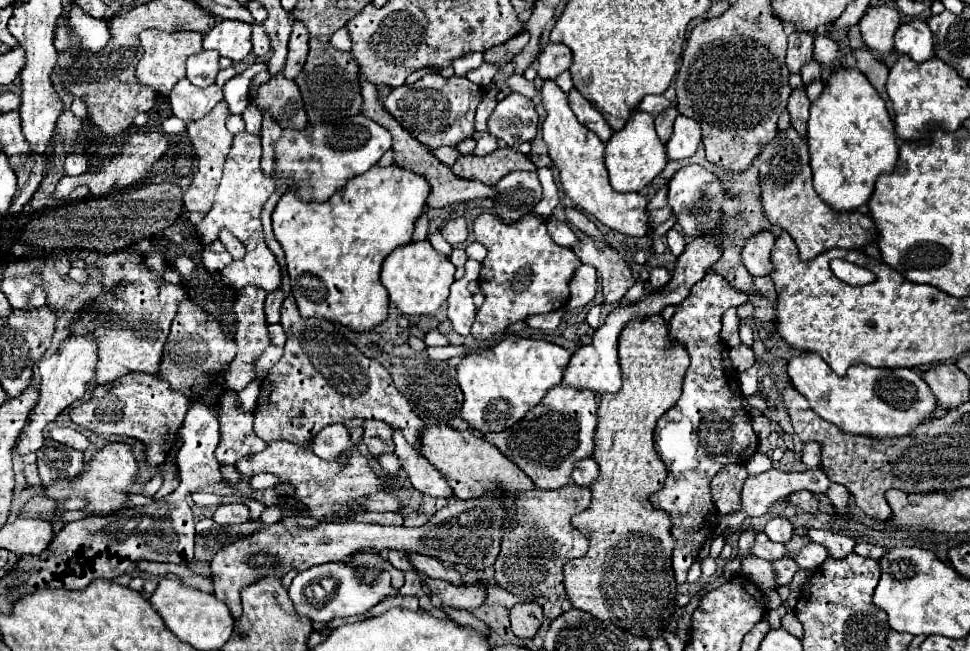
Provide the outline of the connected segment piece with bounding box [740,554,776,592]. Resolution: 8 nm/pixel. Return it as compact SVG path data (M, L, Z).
M752 554L744 556L740 562L742 562L742 570L750 570L750 580L752 580L762 592L766 592L768 588L776 588L772 564L768 564L766 560L760 560L760 558L752 556Z

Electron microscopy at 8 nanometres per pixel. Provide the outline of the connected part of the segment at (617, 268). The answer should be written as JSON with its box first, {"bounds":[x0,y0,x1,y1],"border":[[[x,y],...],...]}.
{"bounds":[572,236,634,304],"border":[[[580,236],[572,246],[582,264],[590,264],[600,272],[604,304],[616,304],[634,286],[634,276],[622,256],[602,240]]]}

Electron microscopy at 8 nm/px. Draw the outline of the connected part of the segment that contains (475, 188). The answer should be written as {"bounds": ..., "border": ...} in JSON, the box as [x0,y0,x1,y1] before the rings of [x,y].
{"bounds":[360,72,494,208],"border":[[[360,72],[360,88],[364,92],[364,108],[362,108],[362,114],[368,116],[370,120],[378,122],[380,126],[384,126],[390,134],[392,134],[392,150],[394,150],[394,164],[404,168],[404,170],[410,170],[410,172],[416,172],[418,176],[424,176],[430,184],[430,194],[428,194],[428,200],[426,200],[426,206],[430,208],[442,208],[442,206],[450,206],[450,204],[456,204],[456,202],[466,202],[466,200],[474,200],[474,198],[494,198],[494,188],[492,186],[484,186],[482,182],[478,180],[462,180],[458,176],[452,174],[450,166],[438,162],[434,158],[434,154],[424,148],[424,144],[420,144],[414,136],[410,136],[410,132],[406,132],[396,120],[394,116],[390,116],[390,112],[382,106],[380,102],[380,96],[378,96],[378,88],[364,80],[362,72]]]}

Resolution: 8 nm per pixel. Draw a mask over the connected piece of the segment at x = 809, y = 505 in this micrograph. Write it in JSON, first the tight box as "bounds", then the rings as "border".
{"bounds":[788,490,818,514],"border":[[[808,490],[794,492],[794,494],[788,496],[788,500],[790,500],[796,508],[800,508],[800,510],[804,510],[804,512],[808,512],[808,514],[816,514],[816,512],[818,512],[818,500],[816,500],[816,496],[814,496],[812,492],[808,492]]]}

